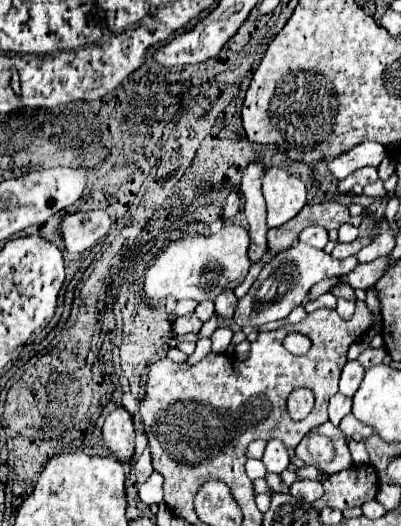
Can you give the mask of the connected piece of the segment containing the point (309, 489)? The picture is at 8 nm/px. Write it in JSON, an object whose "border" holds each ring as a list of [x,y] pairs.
{"border":[[[303,479],[303,481],[297,481],[291,485],[291,493],[295,499],[301,499],[301,501],[307,501],[307,503],[315,503],[317,499],[323,497],[325,489],[321,483],[317,481],[309,481],[309,479]]]}

